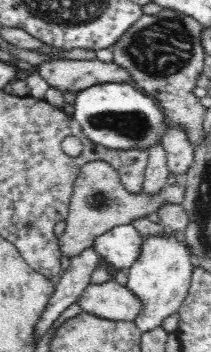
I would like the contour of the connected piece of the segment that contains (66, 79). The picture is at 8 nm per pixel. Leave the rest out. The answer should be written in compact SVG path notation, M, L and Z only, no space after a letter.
M96 58L91 61L54 60L42 63L38 74L49 87L56 88L62 95L66 91L77 95L95 84L131 83L131 76L125 68Z

